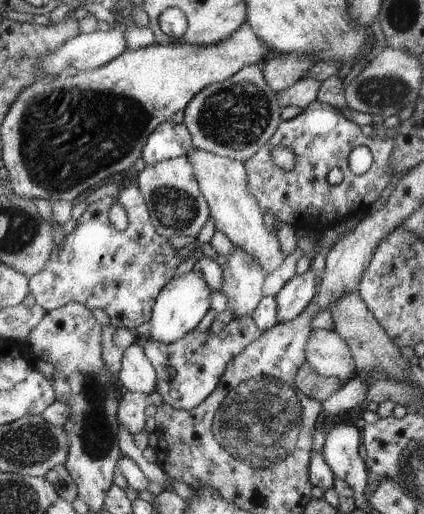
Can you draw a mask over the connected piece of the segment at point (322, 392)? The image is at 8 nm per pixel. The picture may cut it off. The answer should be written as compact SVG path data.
M307 363L301 364L296 376L294 387L304 396L323 403L329 396L340 390L345 382L339 378L323 377Z

